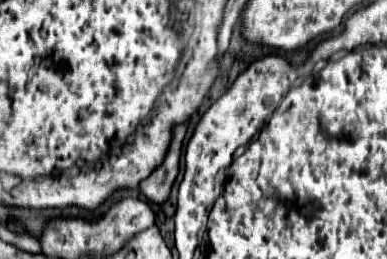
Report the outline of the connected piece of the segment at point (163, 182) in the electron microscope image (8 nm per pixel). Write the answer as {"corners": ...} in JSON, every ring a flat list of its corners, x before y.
{"corners":[[186,121,174,125,172,129,172,141,168,147,168,153,164,157,164,161,154,169,154,173,150,173,150,177,146,177,140,183,140,191,154,203,164,203,170,195,172,183,178,175,178,163,180,163,180,147,182,147,182,139,186,135]]}

